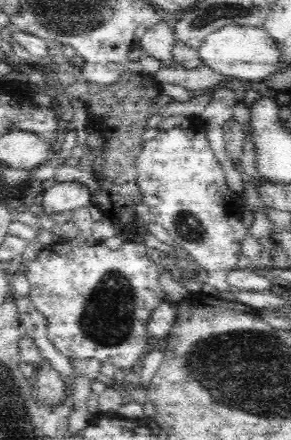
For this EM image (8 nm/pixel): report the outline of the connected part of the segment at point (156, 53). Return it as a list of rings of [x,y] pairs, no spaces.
[[[165,23],[148,28],[140,42],[145,56],[156,58],[161,66],[174,64],[174,47],[177,44],[172,29]]]

